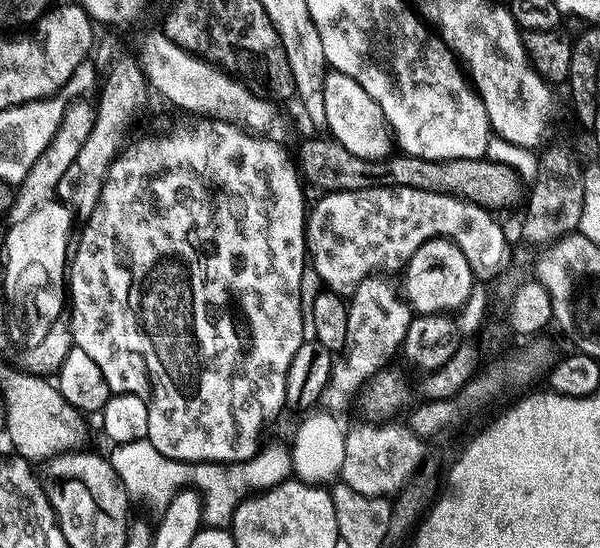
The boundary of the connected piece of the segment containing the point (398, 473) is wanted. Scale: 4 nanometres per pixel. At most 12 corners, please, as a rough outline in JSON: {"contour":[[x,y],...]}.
{"contour":[[394,422],[346,432],[341,483],[393,497],[423,467],[423,437]]}

